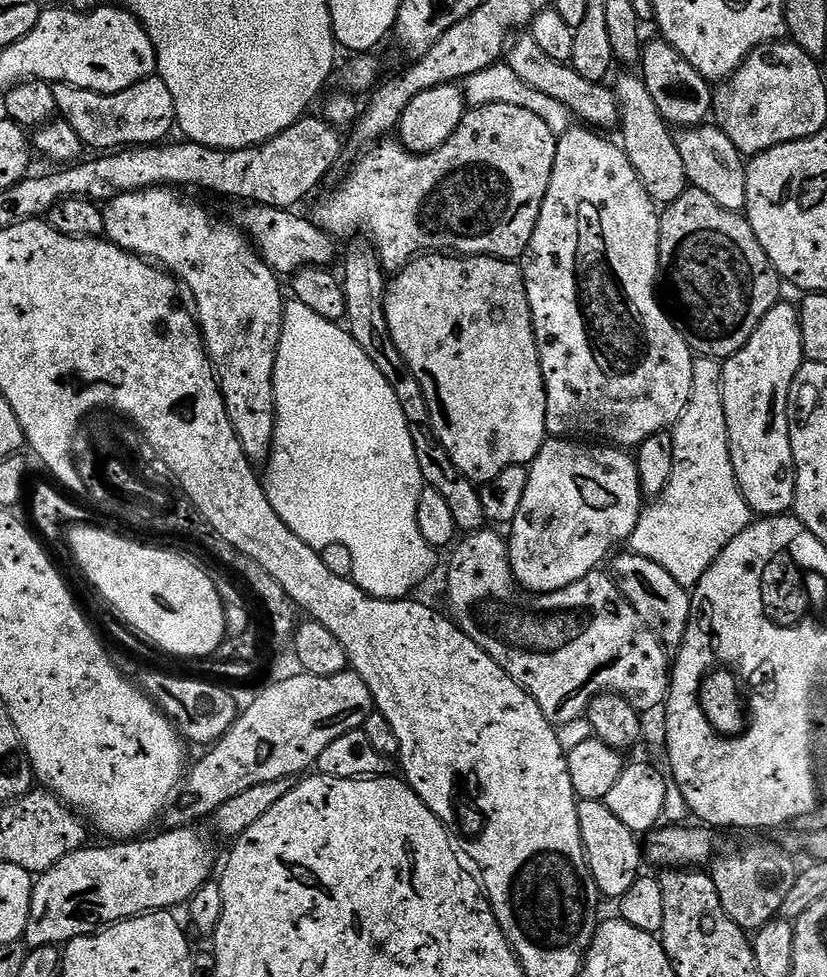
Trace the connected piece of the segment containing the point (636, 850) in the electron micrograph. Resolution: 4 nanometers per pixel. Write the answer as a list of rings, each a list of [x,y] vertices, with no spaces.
[[[592,800],[582,808],[582,823],[587,847],[590,849],[590,876],[609,896],[619,901],[628,891],[636,877],[641,875],[640,844],[632,833],[632,828],[612,808],[607,808],[600,800]]]

